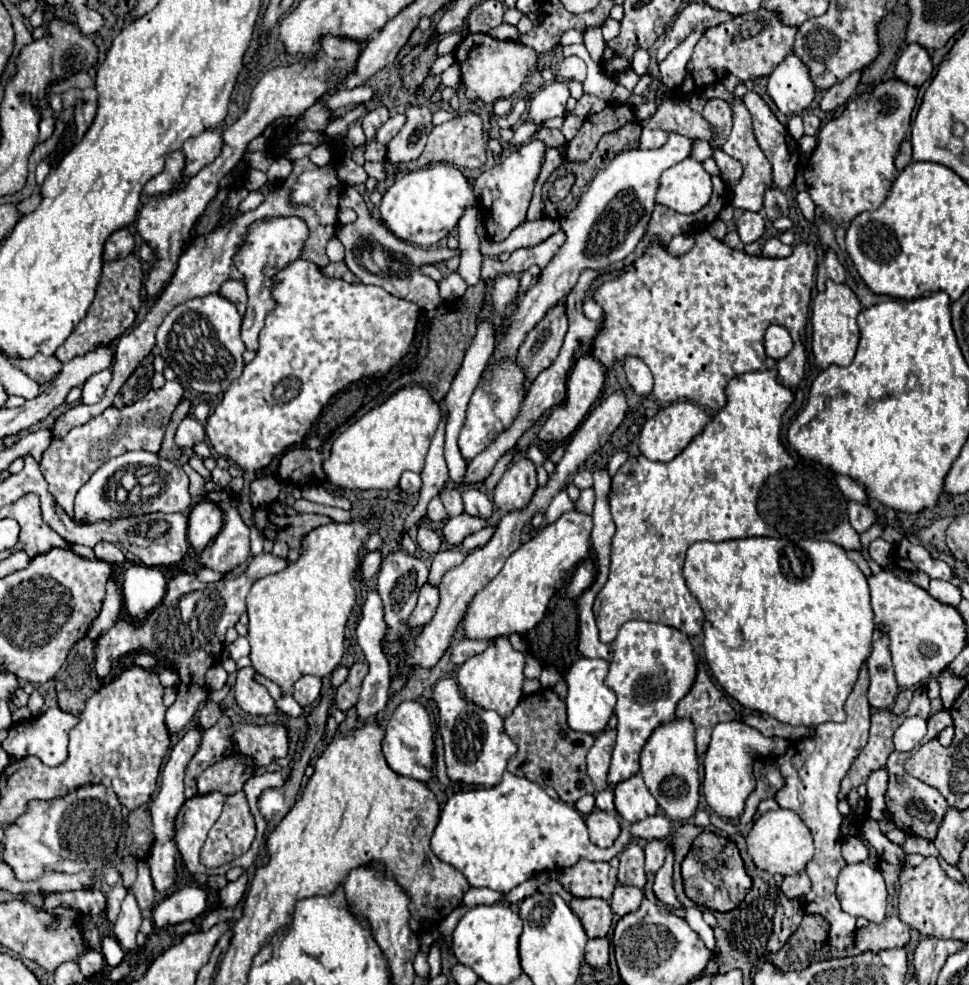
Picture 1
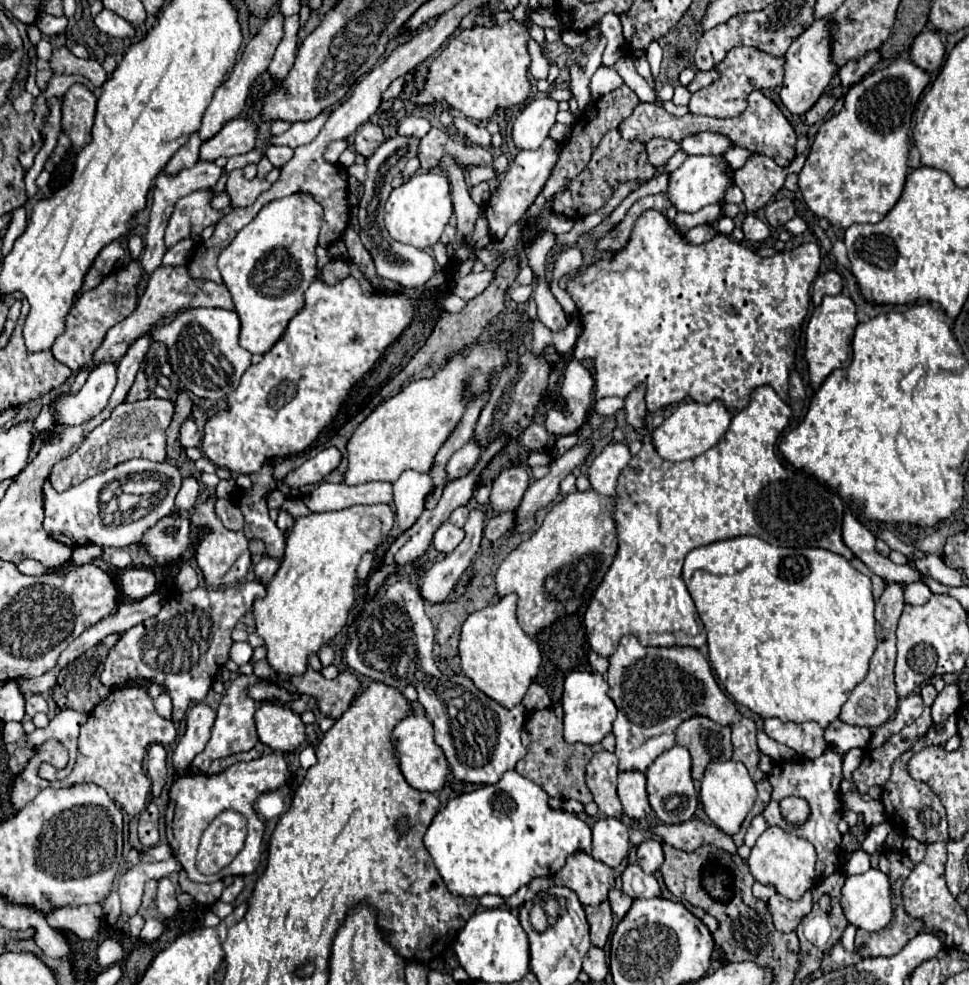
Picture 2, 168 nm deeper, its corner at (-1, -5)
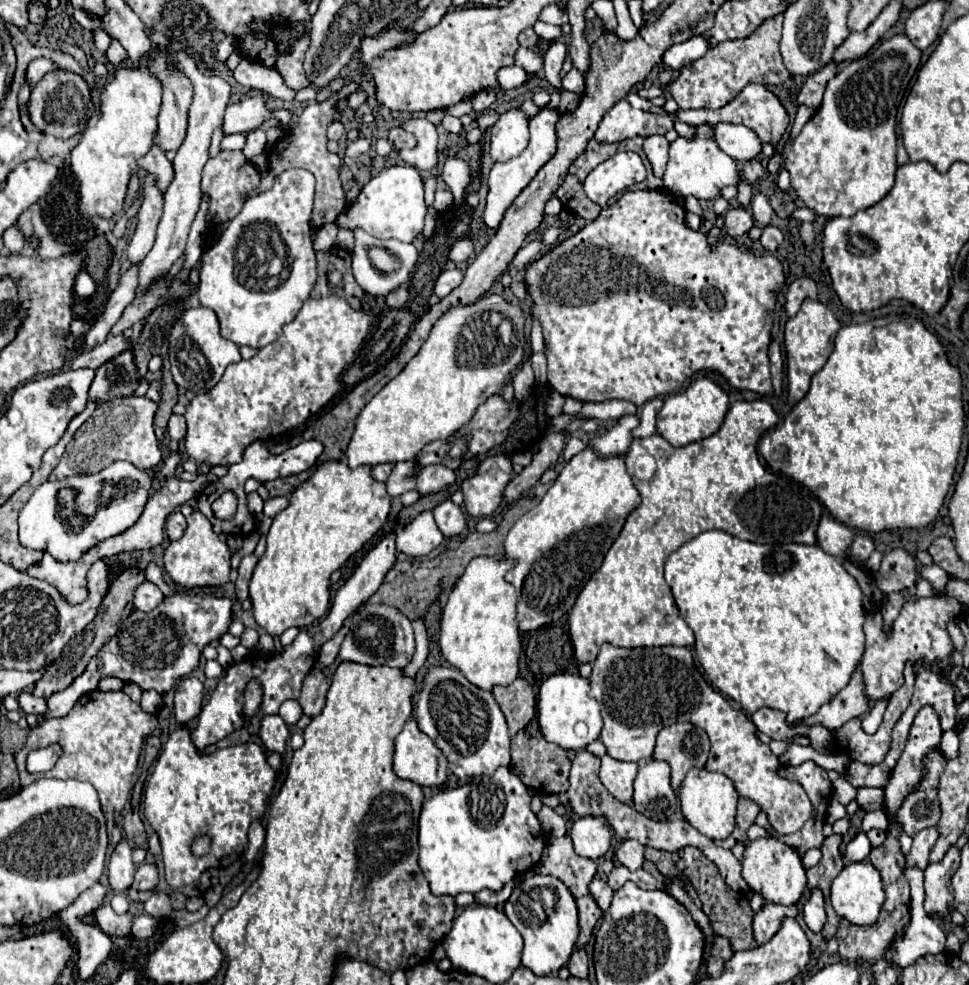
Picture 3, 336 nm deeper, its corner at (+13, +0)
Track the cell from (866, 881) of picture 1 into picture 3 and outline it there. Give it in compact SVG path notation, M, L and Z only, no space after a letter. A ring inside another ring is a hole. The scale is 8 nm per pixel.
M854 862L854 864L848 864L832 882L832 906L834 910L850 920L852 924L860 924L860 926L870 926L878 920L878 914L880 914L880 908L886 900L886 894L884 894L884 888L882 888L882 878L880 878L880 872L870 864L870 862Z

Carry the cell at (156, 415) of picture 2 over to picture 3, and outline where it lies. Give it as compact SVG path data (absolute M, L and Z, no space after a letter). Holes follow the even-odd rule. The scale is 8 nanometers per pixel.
M138 396L100 404L88 418L88 424L84 424L84 428L80 428L80 432L76 432L76 436L70 440L60 464L50 474L50 480L64 480L78 474L96 474L118 460L130 462L140 470L152 470L154 466L158 466L162 456L152 426L156 408L158 406L152 400Z

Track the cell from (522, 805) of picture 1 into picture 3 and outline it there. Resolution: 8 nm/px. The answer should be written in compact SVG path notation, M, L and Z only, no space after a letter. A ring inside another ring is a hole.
M498 768L492 776L474 778L472 782L454 788L442 790L422 804L420 814L420 868L430 884L434 896L456 896L460 892L476 894L484 888L502 890L506 882L516 878L518 874L534 868L540 862L546 838L536 814L530 810L530 794L522 780L510 768Z

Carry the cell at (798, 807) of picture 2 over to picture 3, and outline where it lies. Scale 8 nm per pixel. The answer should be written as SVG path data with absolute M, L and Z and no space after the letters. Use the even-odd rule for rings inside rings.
M604 644L596 662L592 664L590 688L590 696L598 698L602 704L604 728L600 740L612 758L626 762L652 758L656 734L664 726L676 724L680 710L680 720L684 714L684 722L700 726L710 736L712 748L704 768L728 776L738 796L756 802L760 810L768 814L768 820L778 834L792 834L800 830L808 816L812 816L812 804L804 788L788 778L778 776L780 762L776 756L772 756L770 748L760 742L752 720L744 712L734 710L718 690L706 684L694 666L690 650L678 646L626 650Z

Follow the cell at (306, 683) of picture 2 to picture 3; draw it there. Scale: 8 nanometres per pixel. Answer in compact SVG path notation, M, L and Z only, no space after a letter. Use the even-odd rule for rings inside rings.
M314 668L308 672L308 676L302 682L302 692L300 692L300 704L306 716L318 716L324 708L326 702L326 692L328 692L328 680L322 674L322 670Z

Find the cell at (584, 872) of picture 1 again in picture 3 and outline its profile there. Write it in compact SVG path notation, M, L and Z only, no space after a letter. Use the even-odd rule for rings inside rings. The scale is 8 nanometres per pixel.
M570 836L554 838L546 844L540 860L540 874L552 874L560 878L574 898L588 894L588 884L596 874L596 864L574 852Z

